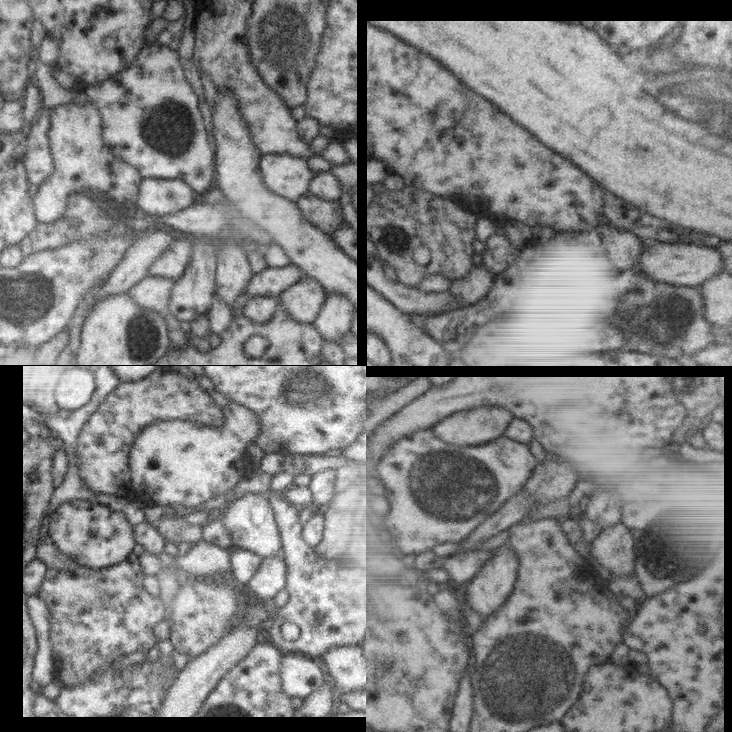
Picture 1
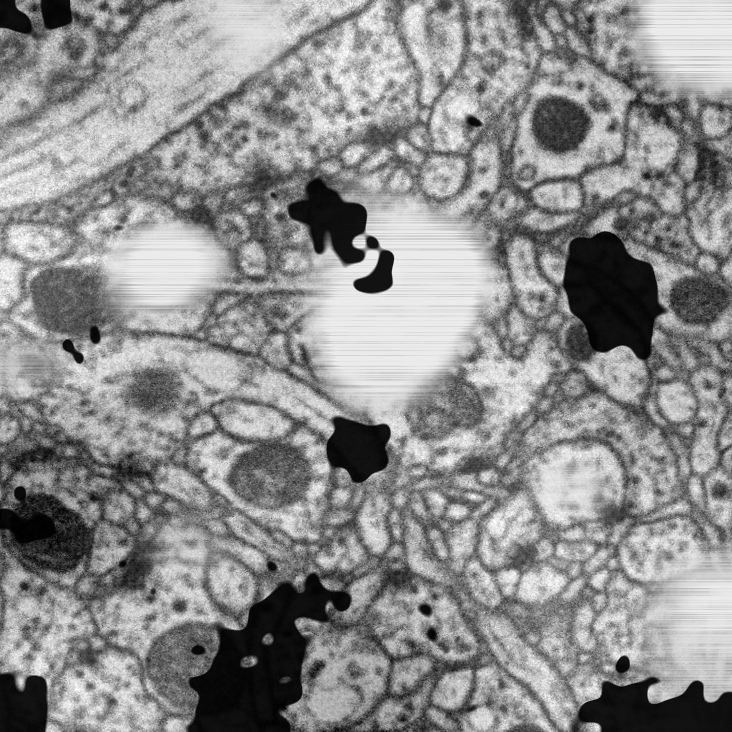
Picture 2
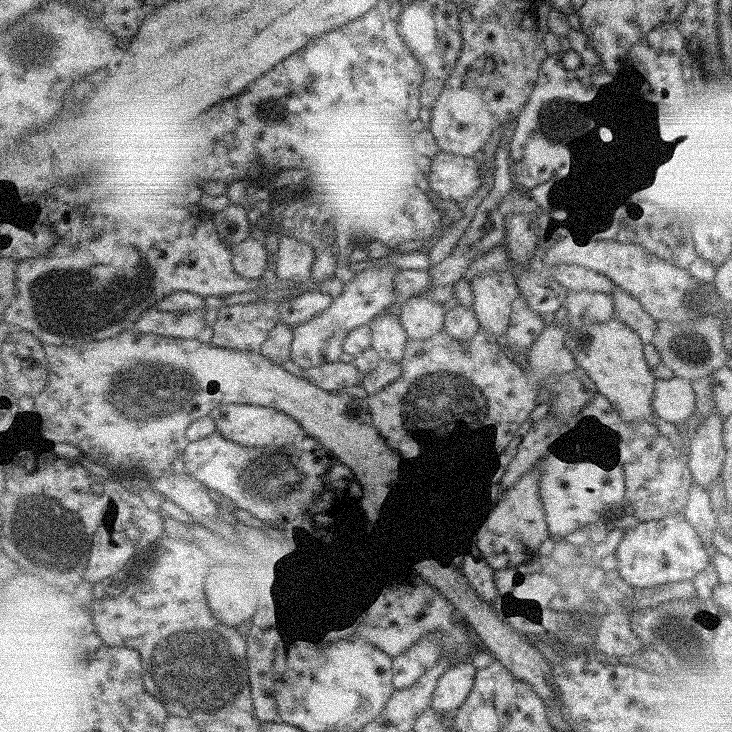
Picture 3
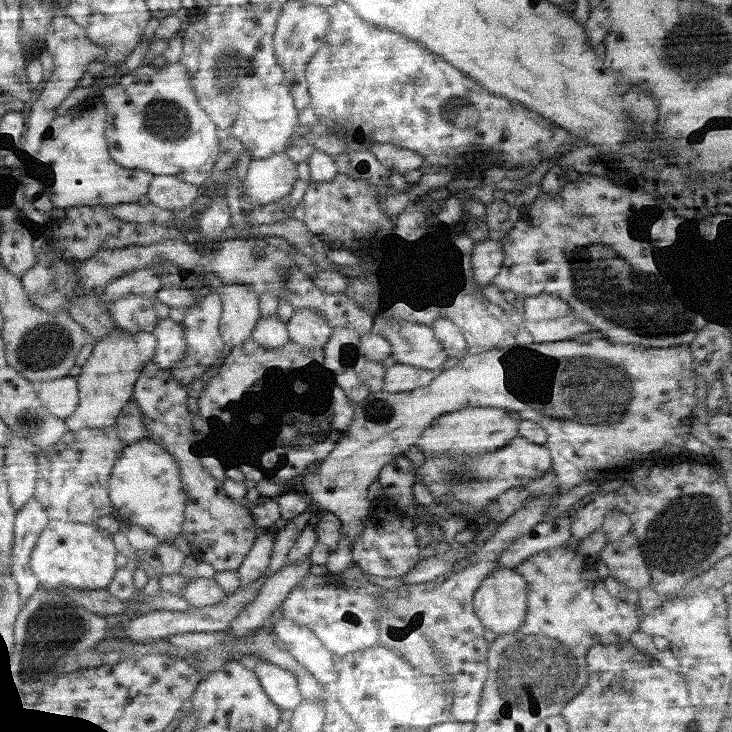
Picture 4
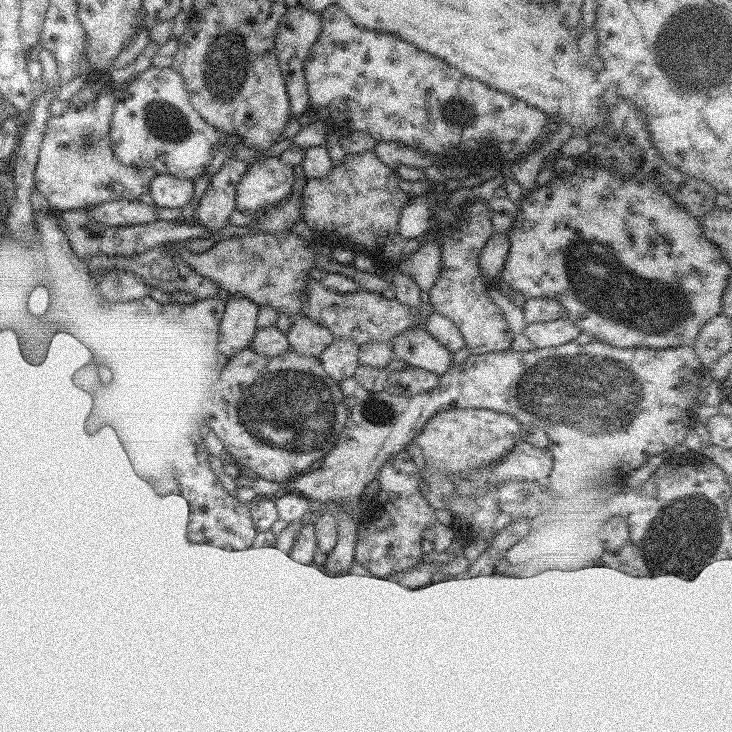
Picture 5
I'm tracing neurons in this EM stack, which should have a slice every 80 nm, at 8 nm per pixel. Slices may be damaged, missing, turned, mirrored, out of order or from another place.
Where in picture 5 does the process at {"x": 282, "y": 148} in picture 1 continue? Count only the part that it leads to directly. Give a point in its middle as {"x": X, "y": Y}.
{"x": 227, "y": 59}

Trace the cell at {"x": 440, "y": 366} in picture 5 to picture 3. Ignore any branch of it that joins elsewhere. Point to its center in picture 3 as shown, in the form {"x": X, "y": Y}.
{"x": 320, "y": 341}

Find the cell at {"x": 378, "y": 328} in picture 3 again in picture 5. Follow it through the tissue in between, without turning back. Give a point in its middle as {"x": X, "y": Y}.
{"x": 340, "y": 360}

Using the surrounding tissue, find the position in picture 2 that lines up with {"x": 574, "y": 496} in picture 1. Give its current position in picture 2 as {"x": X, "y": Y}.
{"x": 149, "y": 486}

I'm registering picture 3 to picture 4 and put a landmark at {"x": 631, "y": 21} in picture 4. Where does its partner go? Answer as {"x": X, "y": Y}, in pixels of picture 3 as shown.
{"x": 100, "y": 21}

